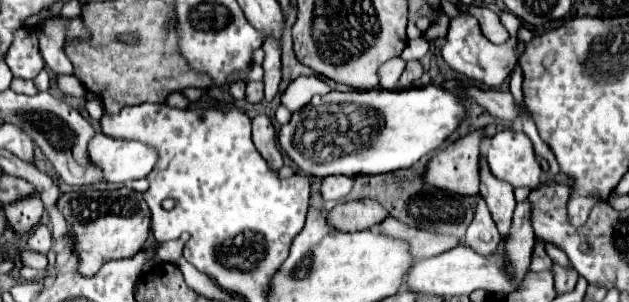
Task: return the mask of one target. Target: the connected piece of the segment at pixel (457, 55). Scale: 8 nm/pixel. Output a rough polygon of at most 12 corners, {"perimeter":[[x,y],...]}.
{"perimeter":[[456,16],[441,48],[470,80],[500,86],[518,64],[518,38],[492,44]]}

